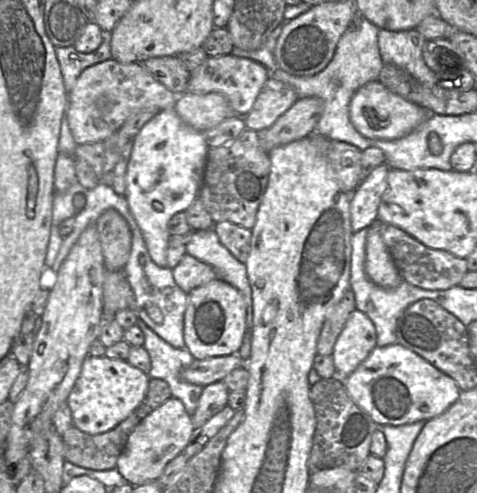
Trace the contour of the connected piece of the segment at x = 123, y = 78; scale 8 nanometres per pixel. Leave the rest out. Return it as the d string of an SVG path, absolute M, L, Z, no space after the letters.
M108 59L89 66L80 73L69 94L67 119L77 145L104 142L114 132L118 131L133 114L150 107L156 107L159 111L171 109L174 108L176 100L177 95L157 81L142 63L121 63L114 59Z

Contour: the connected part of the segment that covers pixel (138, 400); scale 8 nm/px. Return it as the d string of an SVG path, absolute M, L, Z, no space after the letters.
M88 355L67 399L74 426L91 435L115 428L140 406L148 392L150 379L127 360Z

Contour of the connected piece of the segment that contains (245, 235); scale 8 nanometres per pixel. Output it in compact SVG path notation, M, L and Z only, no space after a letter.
M218 222L213 230L220 243L241 263L245 264L251 243L251 230L231 222Z

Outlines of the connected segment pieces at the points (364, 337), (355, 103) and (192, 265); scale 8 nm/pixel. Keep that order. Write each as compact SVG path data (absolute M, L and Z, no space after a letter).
M355 309L334 345L332 357L339 377L349 376L377 346L376 328L366 313Z
M370 81L360 87L349 104L349 118L362 136L370 139L395 140L406 136L423 124L430 116L426 109L391 92L378 81Z
M185 254L178 265L172 269L176 284L185 292L218 279L214 269L197 258Z

